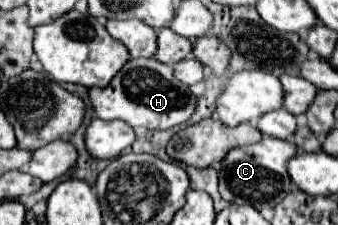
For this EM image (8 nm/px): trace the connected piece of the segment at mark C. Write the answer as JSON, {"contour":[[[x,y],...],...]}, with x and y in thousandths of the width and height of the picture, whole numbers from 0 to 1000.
{"contour":[[[778,600],[766,636],[683,662],[666,689],[666,707],[654,724],[642,724],[654,876],[678,902],[695,902],[695,911],[737,902],[754,929],[778,929],[790,902],[796,911],[831,902],[861,840],[861,796],[849,778],[843,724],[873,680],[879,680],[873,636],[861,636],[855,618],[814,618],[796,600]]]}

